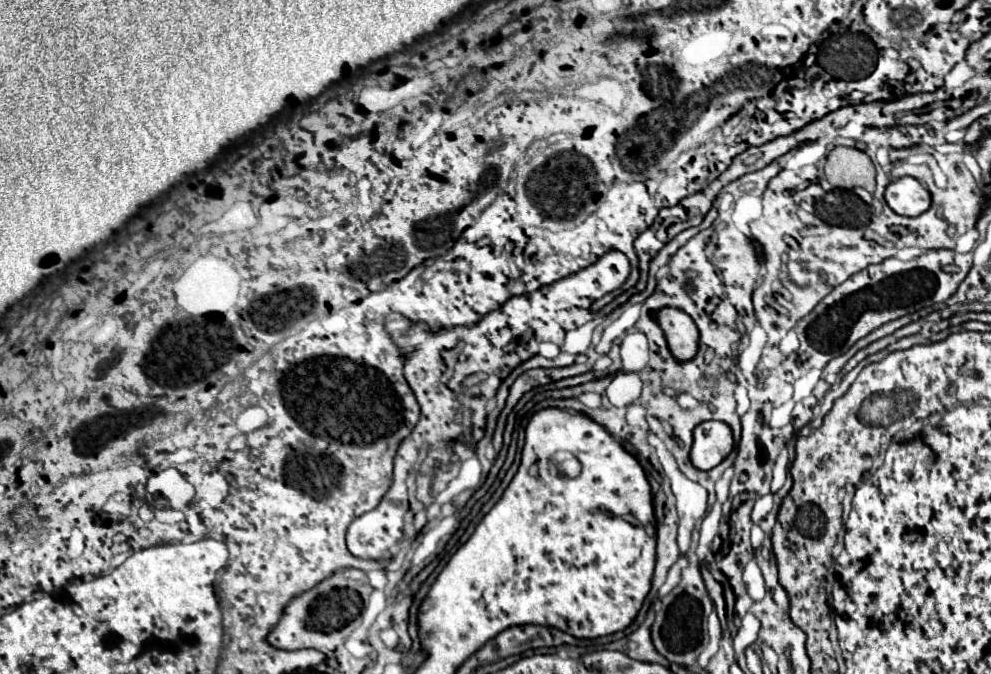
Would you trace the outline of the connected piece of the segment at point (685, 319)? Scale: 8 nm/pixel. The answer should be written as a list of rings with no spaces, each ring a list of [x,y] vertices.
[[[677,308],[659,310],[659,326],[665,332],[667,346],[677,362],[687,362],[695,358],[699,350],[699,330],[689,314]]]

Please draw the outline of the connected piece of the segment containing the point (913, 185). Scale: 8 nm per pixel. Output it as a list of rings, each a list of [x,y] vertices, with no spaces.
[[[905,176],[887,186],[885,202],[899,216],[919,216],[931,206],[931,196],[915,178]]]

